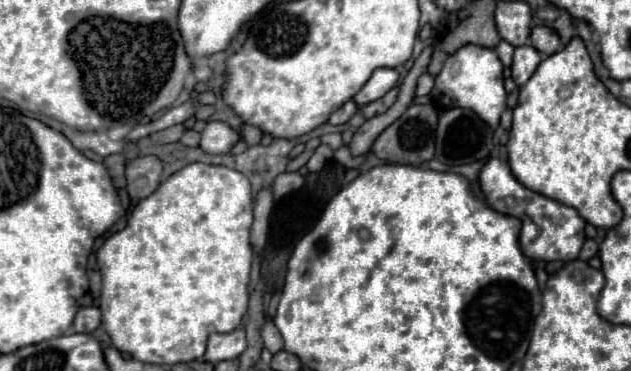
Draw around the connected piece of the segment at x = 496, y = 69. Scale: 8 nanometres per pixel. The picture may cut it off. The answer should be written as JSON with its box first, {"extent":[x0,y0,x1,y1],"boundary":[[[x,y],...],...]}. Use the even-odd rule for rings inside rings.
{"extent":[432,45,506,127],"boundary":[[[464,45],[454,55],[448,57],[442,71],[436,75],[436,85],[432,89],[432,99],[446,109],[462,107],[474,111],[482,121],[492,127],[498,127],[500,115],[506,109],[506,91],[502,77],[502,63],[494,49],[480,45]]]}

